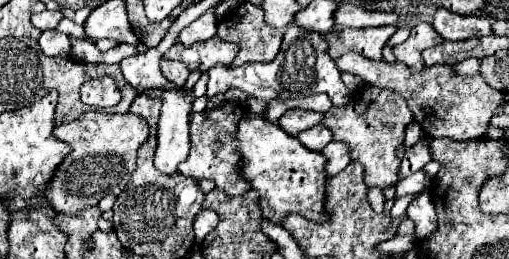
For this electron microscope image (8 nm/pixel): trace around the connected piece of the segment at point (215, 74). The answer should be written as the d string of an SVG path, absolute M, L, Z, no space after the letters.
M288 25L284 31L284 39L280 45L278 55L270 63L248 63L242 67L228 67L228 65L214 65L208 69L208 82L206 96L214 97L216 93L224 93L226 89L236 87L246 91L248 95L254 95L264 101L276 101L276 99L296 99L306 97L314 93L326 93L330 95L332 103L336 107L344 107L348 103L350 91L340 79L340 71L336 63L328 55L328 43L322 35L316 31L308 31L298 25Z

